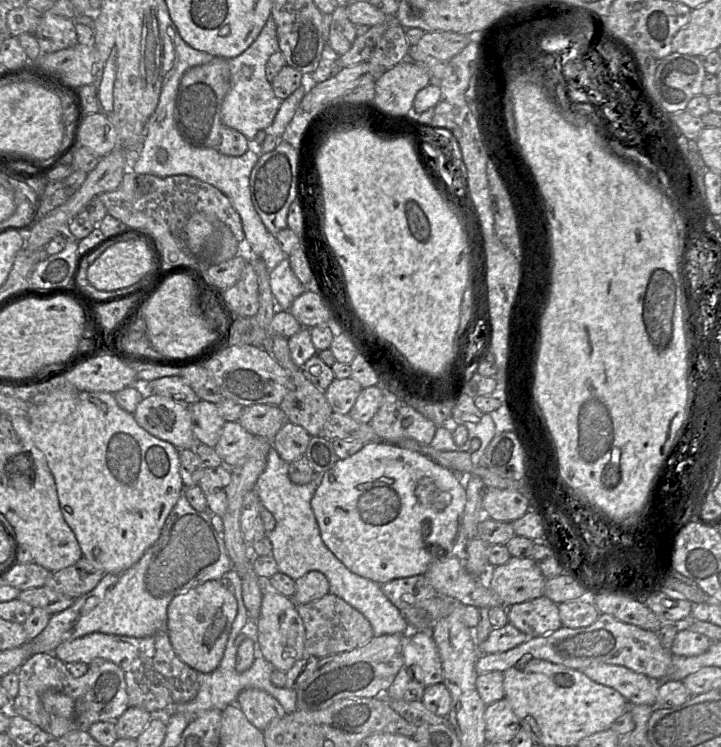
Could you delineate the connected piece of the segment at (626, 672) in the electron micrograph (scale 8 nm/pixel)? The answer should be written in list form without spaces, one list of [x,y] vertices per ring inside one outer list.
[[[598,663],[582,670],[593,681],[612,687],[619,691],[628,701],[629,705],[646,704],[656,707],[657,688],[660,681],[655,681],[642,673],[637,673],[625,666]]]

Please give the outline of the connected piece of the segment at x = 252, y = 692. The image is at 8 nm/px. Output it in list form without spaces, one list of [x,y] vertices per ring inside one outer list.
[[[256,688],[242,690],[236,704],[249,722],[261,731],[264,731],[273,720],[286,714],[285,709],[273,696]]]

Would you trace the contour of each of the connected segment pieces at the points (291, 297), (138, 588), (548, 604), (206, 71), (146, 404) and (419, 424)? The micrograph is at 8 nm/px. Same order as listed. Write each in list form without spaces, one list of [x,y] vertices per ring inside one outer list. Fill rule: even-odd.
[[[287,256],[270,272],[269,282],[279,310],[283,311],[289,311],[293,301],[306,290],[290,268]]]
[[[181,494],[166,518],[159,538],[139,561],[123,572],[106,573],[94,589],[77,598],[69,608],[51,615],[45,629],[31,640],[32,654],[54,653],[63,642],[94,632],[142,638],[167,631],[167,609],[175,596],[186,593],[206,581],[220,581],[223,574],[231,569],[233,567],[225,549],[223,533],[213,527],[211,513],[208,510],[195,510],[184,494]]]
[[[543,595],[507,607],[509,623],[529,637],[545,636],[562,627],[559,604]]]
[[[215,57],[211,62],[191,67],[183,74],[176,98],[175,122],[182,138],[191,146],[241,156],[249,149],[249,141],[221,120],[221,105],[230,88],[228,59],[232,58]]]
[[[146,391],[144,398],[137,405],[133,417],[141,428],[154,437],[171,443],[178,450],[194,449],[197,442],[193,434],[189,405],[190,404],[184,402],[175,401],[169,397]]]
[[[382,390],[382,404],[369,422],[374,432],[382,441],[392,444],[413,439],[422,445],[429,445],[438,427],[393,392]]]

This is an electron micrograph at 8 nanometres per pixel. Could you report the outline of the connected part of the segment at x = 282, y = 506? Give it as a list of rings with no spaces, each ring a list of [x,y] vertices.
[[[272,447],[265,470],[254,487],[261,505],[272,514],[276,522],[275,528],[266,533],[266,537],[271,542],[272,556],[277,563],[278,572],[296,581],[310,571],[319,571],[329,582],[329,594],[338,596],[357,609],[370,622],[374,636],[409,633],[411,628],[401,610],[385,596],[381,585],[351,572],[323,543],[311,508],[311,499],[324,473],[315,473],[311,482],[297,485],[290,480],[288,470],[289,464]]]

